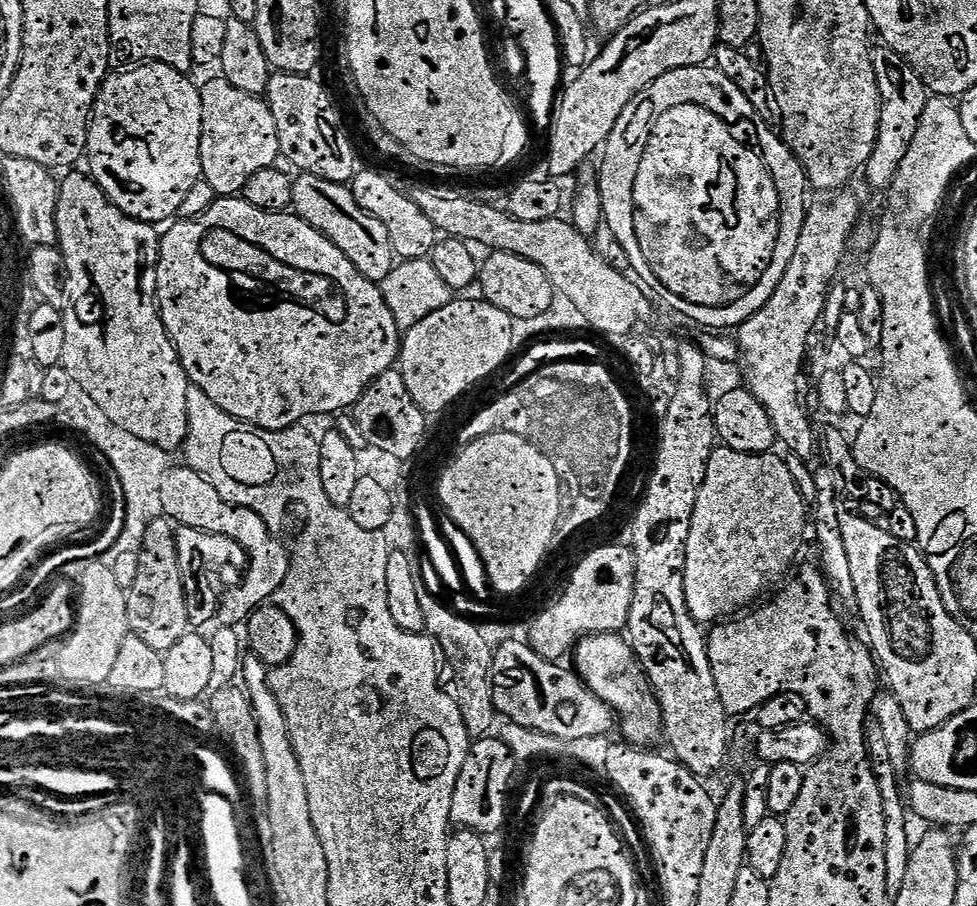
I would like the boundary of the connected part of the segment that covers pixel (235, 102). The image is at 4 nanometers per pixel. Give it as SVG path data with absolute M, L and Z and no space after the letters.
M223 78L212 80L200 88L200 105L200 171L203 183L209 184L217 197L235 197L243 193L250 174L258 174L258 170L277 163L280 143L274 126L274 114L263 99L237 91Z

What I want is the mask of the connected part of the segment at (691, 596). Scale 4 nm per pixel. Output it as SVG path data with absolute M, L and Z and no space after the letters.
M717 447L705 466L704 481L696 495L688 536L684 539L684 597L693 620L700 626L711 625L737 610L747 609L771 580L793 567L792 559L799 554L803 540L804 496L791 470L776 454L751 456Z

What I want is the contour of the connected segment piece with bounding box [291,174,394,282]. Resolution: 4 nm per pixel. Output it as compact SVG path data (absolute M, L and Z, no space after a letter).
M303 174L293 179L291 211L301 220L305 220L314 230L321 232L327 240L334 242L334 246L338 246L338 250L342 250L342 254L350 258L350 262L359 270L360 275L373 282L379 282L386 278L386 274L390 274L394 266L394 253L388 242L386 228L376 224L374 228L376 236L371 236L367 226L363 224L365 221L355 220L347 212L351 204L352 193L345 185L327 184L317 176Z

